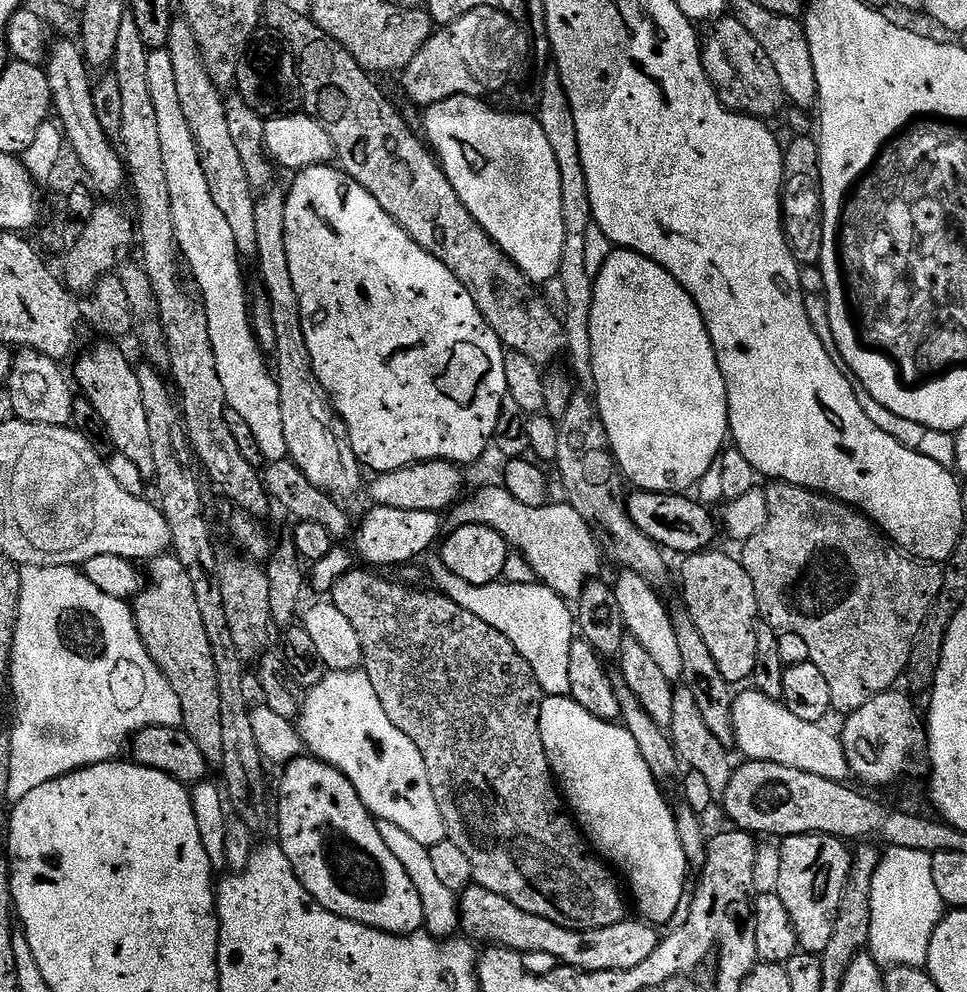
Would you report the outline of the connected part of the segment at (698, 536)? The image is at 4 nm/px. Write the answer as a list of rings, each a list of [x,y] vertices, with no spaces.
[[[635,491],[627,497],[631,520],[661,549],[689,556],[709,549],[718,532],[718,522],[710,514],[711,509],[689,495],[669,492]]]

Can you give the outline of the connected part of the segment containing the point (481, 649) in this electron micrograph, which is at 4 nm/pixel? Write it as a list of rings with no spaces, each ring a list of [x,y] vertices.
[[[353,570],[341,577],[332,588],[330,602],[338,606],[338,610],[342,610],[342,615],[358,633],[358,642],[362,642],[364,655],[362,670],[370,678],[374,691],[378,693],[378,702],[382,702],[382,710],[386,710],[386,718],[390,718],[390,722],[394,722],[394,726],[398,726],[398,730],[402,730],[402,734],[406,734],[406,738],[410,738],[410,742],[418,746],[418,754],[422,754],[422,762],[426,762],[426,778],[430,778],[430,790],[434,790],[434,802],[438,802],[442,822],[448,831],[447,839],[452,840],[454,846],[460,847],[466,853],[466,858],[470,858],[473,881],[481,884],[486,890],[494,890],[494,894],[500,894],[502,898],[514,902],[518,910],[526,910],[526,914],[536,914],[538,918],[546,918],[546,922],[554,922],[554,926],[585,932],[621,924],[626,919],[625,893],[617,877],[606,867],[605,861],[597,858],[590,851],[581,829],[574,823],[573,817],[569,815],[562,803],[552,767],[548,765],[540,733],[540,707],[545,694],[535,680],[535,672],[526,658],[504,634],[499,633],[493,626],[488,626],[486,622],[482,622],[482,619],[474,617],[469,611],[458,606],[457,602],[451,601],[440,592],[436,590],[419,592],[421,590],[419,587],[409,586],[395,579],[387,580],[384,576],[375,576],[377,573],[372,570],[364,571],[366,572]]]

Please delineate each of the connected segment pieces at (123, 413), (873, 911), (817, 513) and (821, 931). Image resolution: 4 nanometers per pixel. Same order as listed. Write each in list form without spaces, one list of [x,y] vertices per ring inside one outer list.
[[[104,342],[108,344],[100,344],[93,352],[88,352],[76,364],[76,380],[74,376],[74,384],[77,389],[82,391],[83,399],[90,402],[90,406],[94,406],[94,410],[98,410],[98,414],[102,414],[102,422],[106,422],[106,430],[109,438],[112,439],[113,449],[119,455],[130,458],[130,462],[134,462],[134,466],[138,466],[138,474],[145,478],[154,477],[154,453],[152,444],[150,443],[150,429],[146,423],[146,410],[142,407],[142,390],[138,390],[138,378],[136,377],[136,368],[131,364],[112,342]]]
[[[893,848],[880,857],[870,891],[870,932],[867,947],[881,966],[924,968],[930,938],[946,914],[938,886],[934,886],[932,856],[922,850]]]
[[[772,482],[764,488],[766,494],[766,506],[768,517],[766,526],[754,534],[754,538],[743,541],[744,556],[742,563],[746,574],[750,574],[750,582],[754,582],[754,594],[756,595],[756,606],[763,623],[776,629],[777,633],[789,632],[798,634],[806,641],[806,647],[810,649],[809,660],[822,675],[826,682],[830,682],[830,702],[833,709],[838,713],[847,714],[866,706],[870,698],[878,694],[895,689],[896,679],[903,677],[908,670],[908,659],[910,650],[914,646],[914,638],[918,638],[918,630],[926,622],[926,618],[932,613],[936,601],[940,599],[940,591],[944,589],[944,570],[939,563],[931,560],[922,560],[908,555],[907,552],[896,547],[863,512],[856,511],[850,504],[844,504],[840,500],[834,500],[831,496],[819,492],[812,492],[808,488],[799,488],[793,484],[783,482]]]
[[[785,836],[780,849],[776,895],[782,898],[786,914],[794,924],[796,943],[803,951],[821,954],[829,945],[838,914],[839,898],[846,884],[852,852],[845,841],[834,836]]]

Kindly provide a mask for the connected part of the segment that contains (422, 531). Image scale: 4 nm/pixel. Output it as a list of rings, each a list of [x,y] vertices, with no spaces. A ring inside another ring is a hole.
[[[373,505],[356,532],[356,552],[372,568],[401,566],[413,563],[436,540],[440,532],[441,515],[432,511],[398,510]]]

